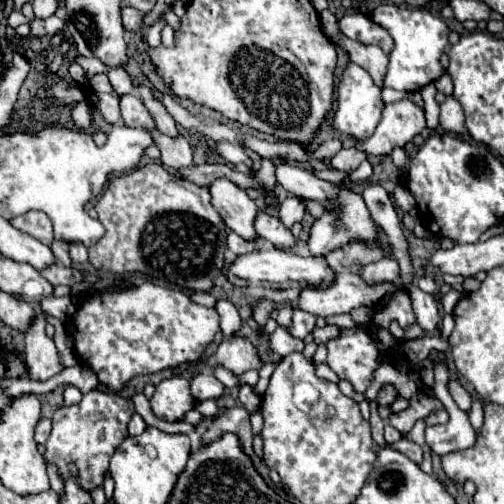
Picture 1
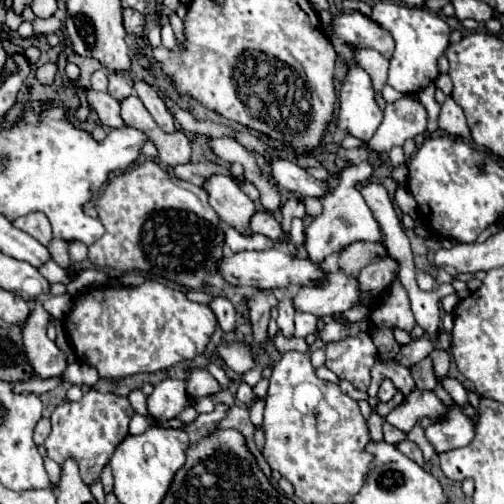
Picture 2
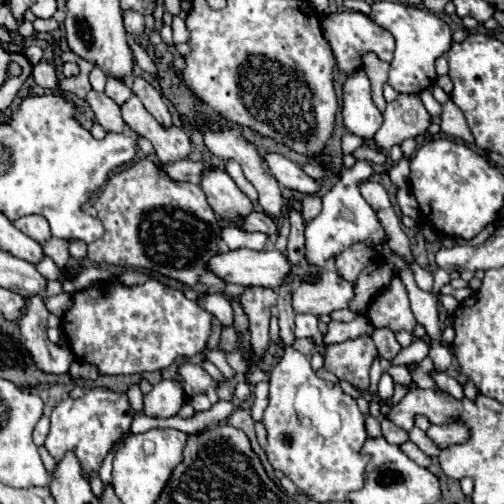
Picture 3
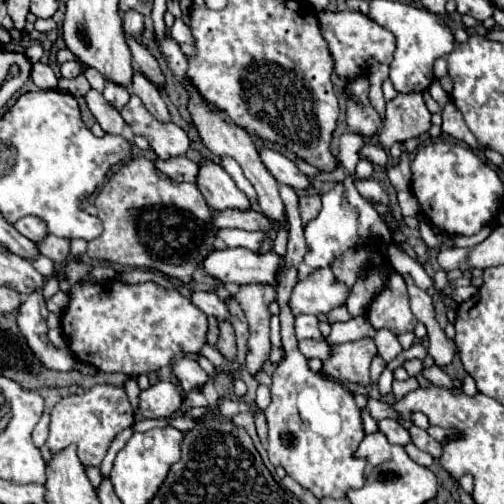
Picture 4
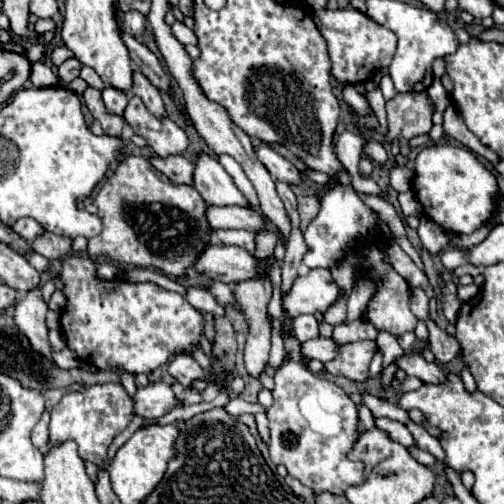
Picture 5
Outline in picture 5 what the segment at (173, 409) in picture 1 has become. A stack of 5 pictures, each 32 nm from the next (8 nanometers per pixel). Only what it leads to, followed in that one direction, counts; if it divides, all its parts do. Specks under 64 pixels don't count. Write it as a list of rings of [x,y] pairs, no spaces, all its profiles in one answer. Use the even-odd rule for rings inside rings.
[[[154,382],[146,388],[138,388],[134,396],[134,412],[142,418],[160,418],[172,408],[176,408],[180,402],[172,392],[172,386],[166,382]]]

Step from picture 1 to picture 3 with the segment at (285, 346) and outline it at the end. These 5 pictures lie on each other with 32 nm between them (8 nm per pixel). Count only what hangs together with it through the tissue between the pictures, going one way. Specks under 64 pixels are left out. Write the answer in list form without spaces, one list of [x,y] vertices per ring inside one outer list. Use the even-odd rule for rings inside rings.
[[[296,338],[294,342],[292,342],[292,348],[294,350],[300,350],[302,354],[306,354],[306,356],[312,356],[314,352],[322,352],[324,354],[324,348],[322,346],[316,346],[314,342],[310,342],[310,340],[300,340],[300,338]]]

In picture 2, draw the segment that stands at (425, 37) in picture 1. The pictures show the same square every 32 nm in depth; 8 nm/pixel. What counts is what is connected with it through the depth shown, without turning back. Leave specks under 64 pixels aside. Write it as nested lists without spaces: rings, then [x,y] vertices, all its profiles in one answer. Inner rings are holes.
[[[376,2],[370,18],[382,28],[386,28],[396,42],[394,54],[390,58],[390,70],[386,80],[388,86],[404,94],[414,94],[440,76],[438,58],[446,52],[450,44],[450,28],[436,12],[428,8],[410,8],[406,4],[396,2]]]

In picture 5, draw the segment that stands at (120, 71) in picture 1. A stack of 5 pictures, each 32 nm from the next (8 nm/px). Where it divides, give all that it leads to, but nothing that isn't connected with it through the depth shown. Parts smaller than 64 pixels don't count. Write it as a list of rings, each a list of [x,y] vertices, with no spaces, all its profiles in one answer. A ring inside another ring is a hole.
[[[106,86],[102,90],[102,96],[104,96],[104,104],[106,104],[108,112],[116,112],[116,114],[122,114],[124,112],[124,108],[128,104],[128,94],[124,90]]]

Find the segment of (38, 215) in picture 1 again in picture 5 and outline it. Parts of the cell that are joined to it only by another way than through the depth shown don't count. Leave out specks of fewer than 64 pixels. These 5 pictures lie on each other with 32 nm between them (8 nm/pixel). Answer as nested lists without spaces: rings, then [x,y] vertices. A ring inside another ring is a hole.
[[[20,218],[12,228],[16,228],[16,232],[20,232],[20,236],[24,236],[28,242],[32,242],[40,234],[44,234],[44,226],[40,222],[36,222],[34,218]]]

